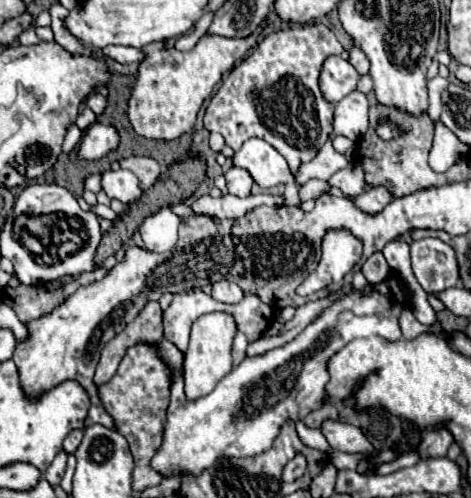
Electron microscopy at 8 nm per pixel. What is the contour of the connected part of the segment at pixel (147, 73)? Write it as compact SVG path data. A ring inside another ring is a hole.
M268 17L258 25L258 29L244 39L226 39L220 35L202 35L194 49L178 51L174 47L164 47L162 43L152 43L144 47L146 59L140 63L136 87L128 101L128 117L134 131L146 139L178 139L182 133L192 131L196 115L214 91L214 85L224 73L230 73L238 59L244 59L250 49L258 45L258 37L268 25Z

